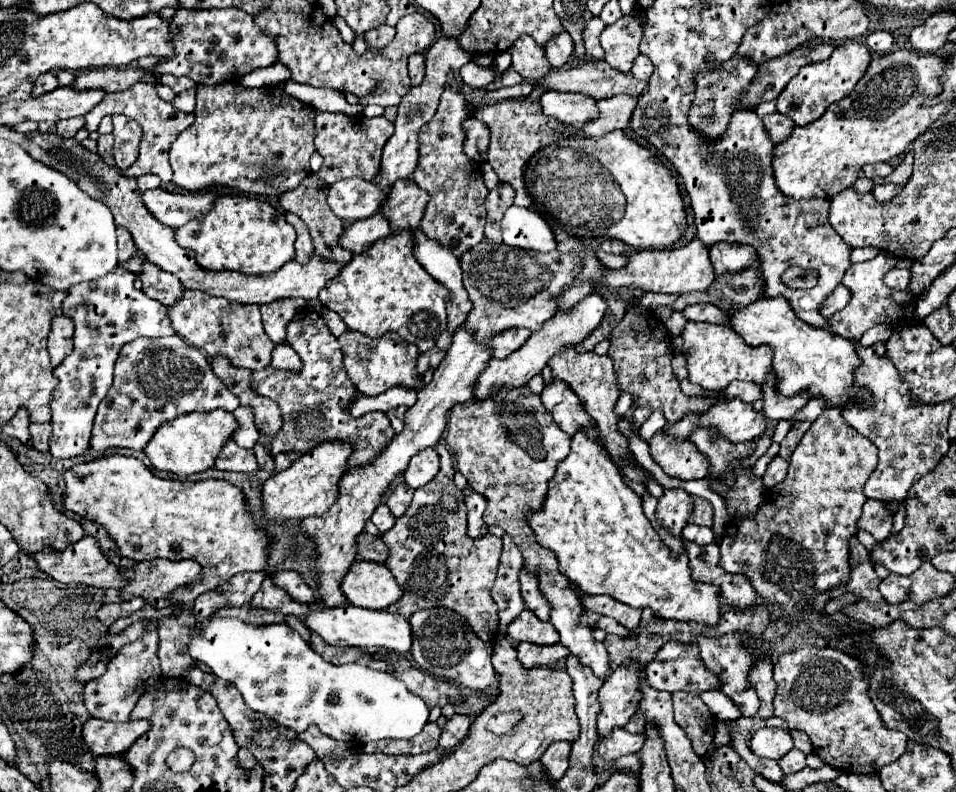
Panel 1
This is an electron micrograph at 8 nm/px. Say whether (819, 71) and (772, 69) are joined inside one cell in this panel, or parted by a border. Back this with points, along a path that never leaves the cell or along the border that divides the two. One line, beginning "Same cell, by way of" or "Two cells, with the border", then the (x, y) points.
Two cells, with the border (776, 101), (777, 96), (781, 94), (785, 86), (791, 81), (791, 78), (796, 76), (803, 66), (826, 60), (833, 54), (836, 46)

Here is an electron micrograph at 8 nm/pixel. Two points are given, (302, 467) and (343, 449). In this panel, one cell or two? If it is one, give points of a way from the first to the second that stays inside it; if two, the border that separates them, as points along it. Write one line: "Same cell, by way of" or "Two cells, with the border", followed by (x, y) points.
Same cell, by way of (308, 472)

